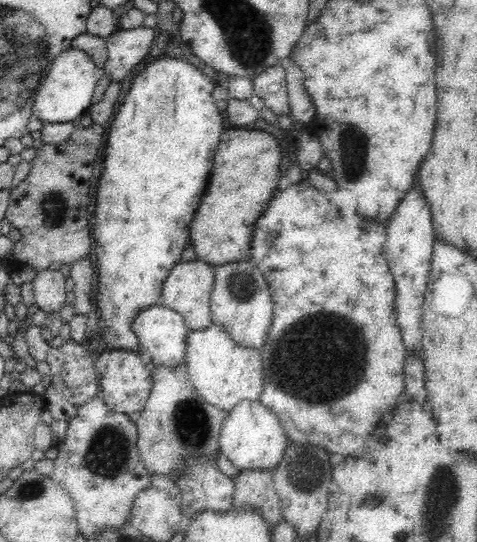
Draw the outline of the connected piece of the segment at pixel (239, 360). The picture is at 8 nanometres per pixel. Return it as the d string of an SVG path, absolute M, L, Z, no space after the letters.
M213 323L203 330L189 329L185 350L190 381L205 402L229 411L243 400L259 401L264 389L264 376L262 358L257 349L239 346L222 326Z

